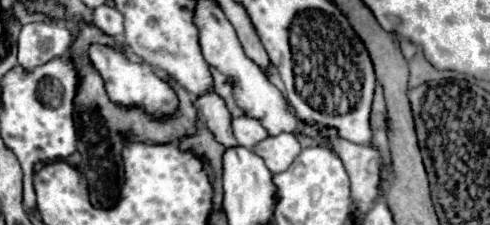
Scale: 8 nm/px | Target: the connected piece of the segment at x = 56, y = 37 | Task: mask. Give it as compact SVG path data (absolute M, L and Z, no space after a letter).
M36 21L28 23L20 31L18 39L18 63L32 71L34 67L64 55L72 45L72 33L66 25Z

